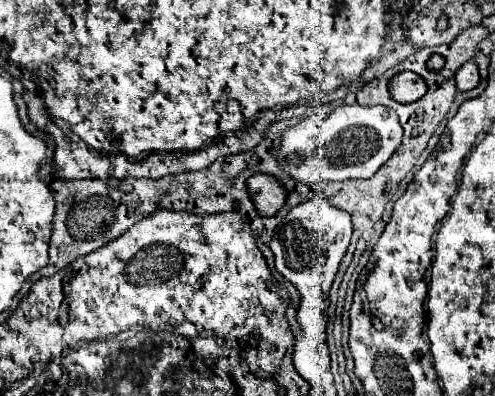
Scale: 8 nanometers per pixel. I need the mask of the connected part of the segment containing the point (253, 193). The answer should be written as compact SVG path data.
M255 174L247 180L247 192L251 196L251 202L255 204L255 210L259 216L269 218L275 216L275 212L283 206L285 202L285 190L273 176L265 174Z

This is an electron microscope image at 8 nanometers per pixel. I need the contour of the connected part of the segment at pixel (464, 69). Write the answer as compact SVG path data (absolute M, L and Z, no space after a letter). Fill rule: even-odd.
M467 62L463 64L457 74L455 74L455 82L457 82L457 90L465 92L465 90L473 90L479 84L479 70L475 62Z

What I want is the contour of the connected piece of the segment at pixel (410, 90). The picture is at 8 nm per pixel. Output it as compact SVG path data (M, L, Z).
M401 72L401 74L393 76L393 80L389 82L389 94L399 104L415 102L425 92L427 92L427 86L425 86L423 78L419 74L415 74L415 72Z

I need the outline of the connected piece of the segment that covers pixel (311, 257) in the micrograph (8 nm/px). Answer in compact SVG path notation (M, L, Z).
M319 192L311 200L291 208L271 238L269 246L275 254L275 268L299 290L301 302L297 308L297 320L305 320L305 336L311 340L327 340L327 296L341 258L349 248L349 240L351 216L331 206Z

